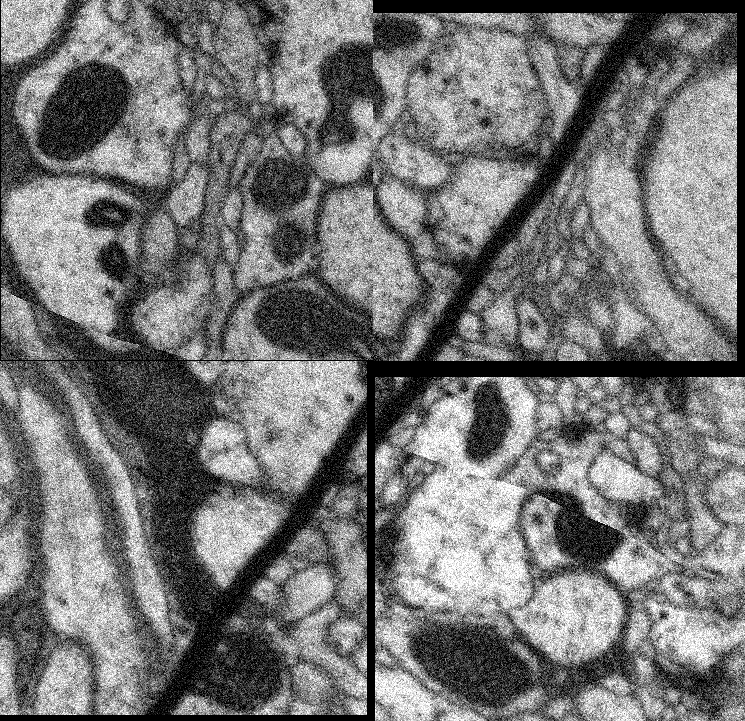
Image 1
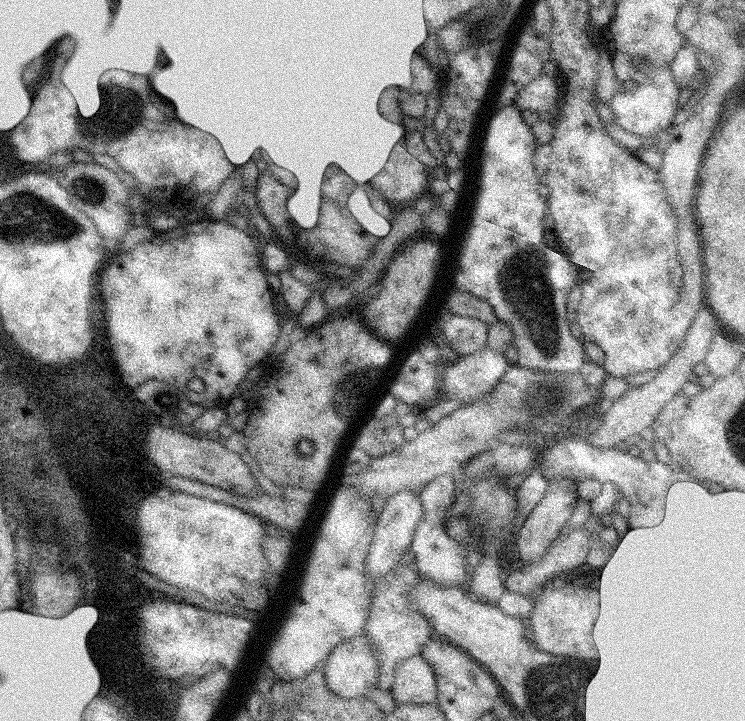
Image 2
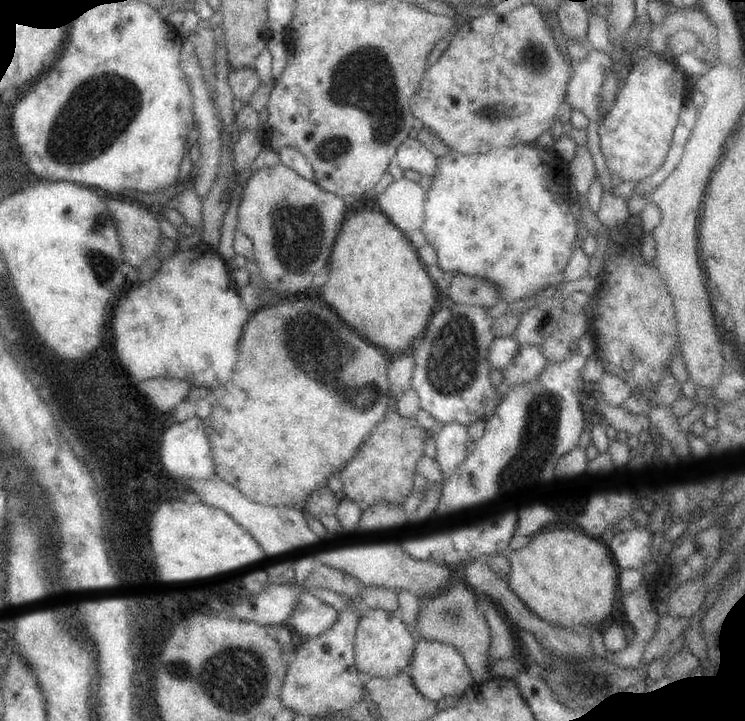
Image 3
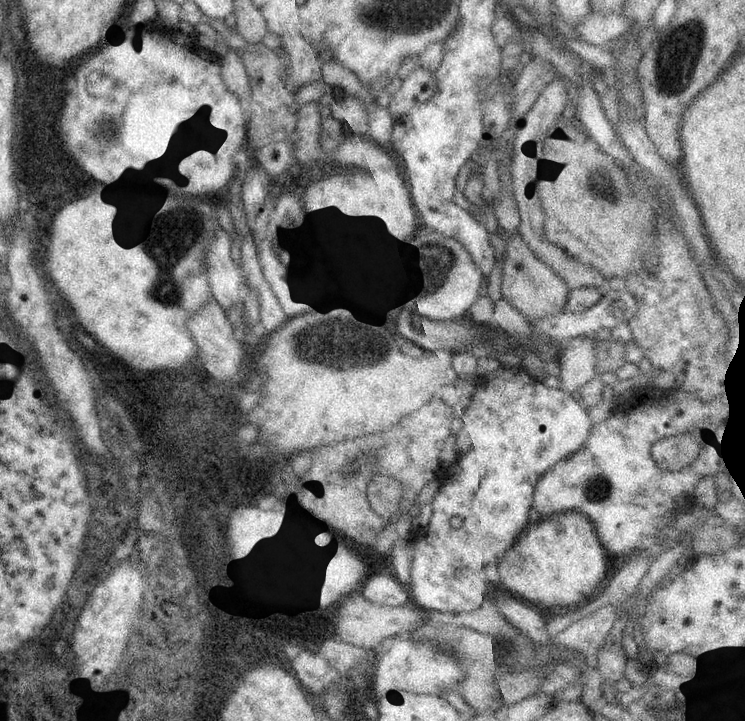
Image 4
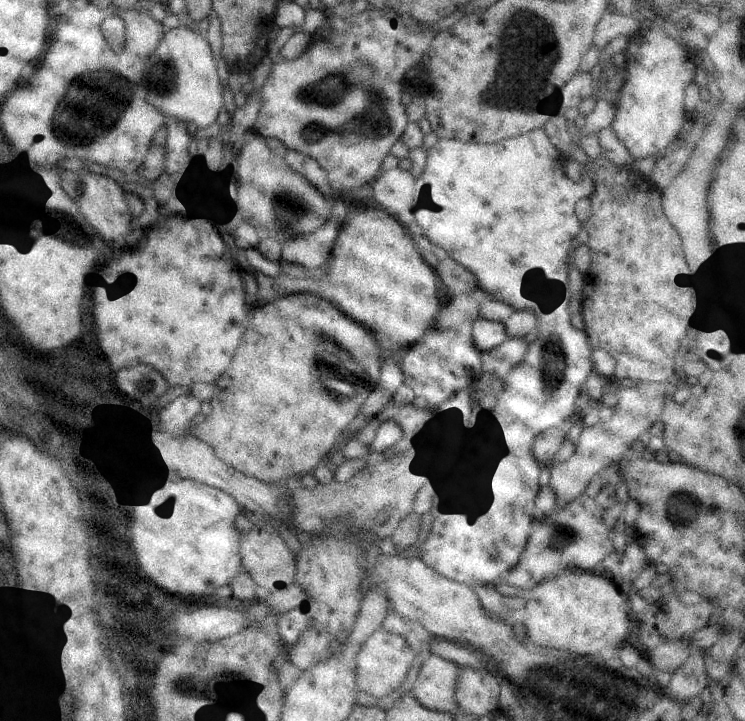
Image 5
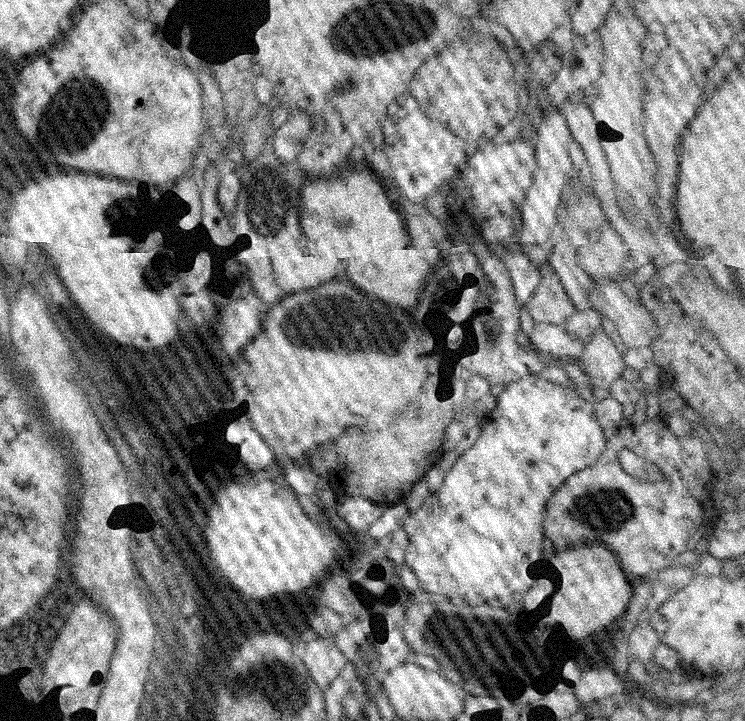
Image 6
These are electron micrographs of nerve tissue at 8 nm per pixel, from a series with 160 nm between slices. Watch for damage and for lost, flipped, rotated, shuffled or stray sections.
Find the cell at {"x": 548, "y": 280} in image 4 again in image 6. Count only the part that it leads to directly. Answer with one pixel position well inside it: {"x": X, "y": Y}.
{"x": 548, "y": 303}

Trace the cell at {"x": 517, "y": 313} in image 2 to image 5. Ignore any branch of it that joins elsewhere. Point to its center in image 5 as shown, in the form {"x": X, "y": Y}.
{"x": 504, "y": 210}

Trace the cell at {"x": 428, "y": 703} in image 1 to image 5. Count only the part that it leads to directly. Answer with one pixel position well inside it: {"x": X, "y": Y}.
{"x": 383, "y": 661}

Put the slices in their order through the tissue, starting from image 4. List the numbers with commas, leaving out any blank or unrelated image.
4, 6, 1, 3, 5, 2

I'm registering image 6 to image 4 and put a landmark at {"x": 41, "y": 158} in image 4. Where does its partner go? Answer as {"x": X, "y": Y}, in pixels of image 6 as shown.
{"x": 19, "y": 139}

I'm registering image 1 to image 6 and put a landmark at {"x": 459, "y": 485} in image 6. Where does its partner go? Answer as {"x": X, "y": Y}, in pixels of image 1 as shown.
{"x": 441, "y": 494}

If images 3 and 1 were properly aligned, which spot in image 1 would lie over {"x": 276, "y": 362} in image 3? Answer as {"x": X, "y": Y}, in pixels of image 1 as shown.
{"x": 269, "y": 343}

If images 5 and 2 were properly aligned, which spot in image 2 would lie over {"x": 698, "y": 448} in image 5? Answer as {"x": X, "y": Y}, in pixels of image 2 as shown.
{"x": 693, "y": 448}

